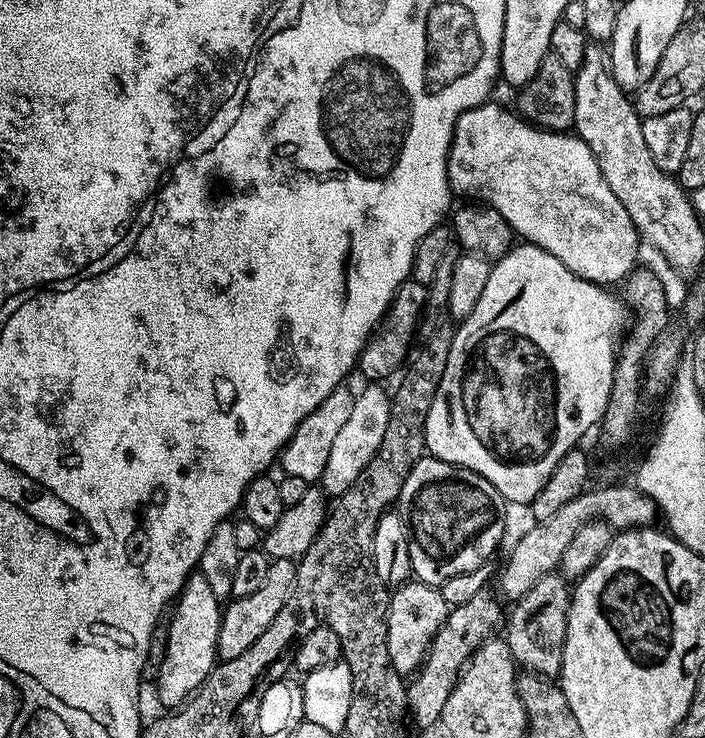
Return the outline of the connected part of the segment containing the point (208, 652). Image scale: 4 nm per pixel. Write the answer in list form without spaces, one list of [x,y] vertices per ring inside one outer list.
[[[193,574],[188,577],[180,595],[176,597],[171,612],[172,621],[166,624],[168,645],[165,647],[165,657],[162,658],[154,687],[156,696],[165,704],[165,709],[175,710],[193,696],[202,682],[206,682],[210,670],[218,662],[216,647],[222,602],[214,594],[214,590],[210,590],[204,575]]]

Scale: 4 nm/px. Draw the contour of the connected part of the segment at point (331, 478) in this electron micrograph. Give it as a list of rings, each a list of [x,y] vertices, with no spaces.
[[[372,382],[361,392],[355,393],[354,410],[350,410],[350,418],[342,425],[342,431],[337,434],[334,447],[330,450],[330,462],[326,462],[326,470],[322,477],[322,488],[329,497],[341,496],[354,482],[358,482],[358,474],[366,470],[370,458],[378,454],[382,446],[382,438],[386,438],[386,426],[390,422],[392,398],[389,389],[384,389],[379,383]]]

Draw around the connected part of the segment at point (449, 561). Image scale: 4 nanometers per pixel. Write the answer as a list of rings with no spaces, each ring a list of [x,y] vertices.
[[[431,454],[421,456],[412,467],[406,482],[400,491],[399,507],[408,525],[408,541],[410,542],[410,562],[412,576],[423,584],[442,585],[458,574],[466,574],[470,570],[478,570],[489,563],[504,536],[504,508],[506,501],[486,478],[474,474],[450,462],[442,462]]]

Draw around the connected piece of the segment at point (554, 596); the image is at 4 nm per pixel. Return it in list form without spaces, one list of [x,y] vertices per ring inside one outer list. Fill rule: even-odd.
[[[559,571],[546,578],[538,578],[530,590],[520,600],[511,605],[506,616],[506,639],[512,657],[521,669],[537,676],[559,677],[562,670],[562,654],[566,642],[566,622],[568,621],[568,601],[570,584]]]

